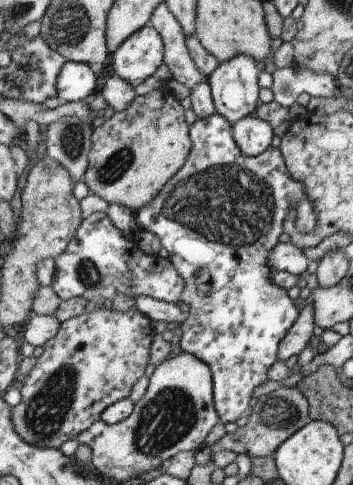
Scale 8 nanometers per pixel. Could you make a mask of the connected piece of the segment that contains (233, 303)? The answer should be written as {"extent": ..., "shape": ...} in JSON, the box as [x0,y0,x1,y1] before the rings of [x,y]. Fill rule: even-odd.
{"extent":[132,114,316,423],"shape":[[[218,114],[202,118],[202,120],[195,120],[188,127],[188,130],[192,146],[184,164],[182,164],[182,168],[160,188],[160,192],[148,204],[138,208],[132,215],[135,224],[140,224],[144,231],[158,236],[161,247],[168,252],[168,259],[174,266],[176,274],[184,280],[184,290],[182,290],[182,296],[180,296],[179,301],[184,302],[188,306],[188,312],[181,322],[181,335],[178,338],[178,343],[182,352],[190,353],[208,365],[212,381],[213,405],[220,422],[226,423],[235,421],[240,417],[240,414],[250,409],[254,388],[264,382],[264,380],[267,380],[268,369],[276,361],[277,346],[286,332],[290,330],[290,326],[298,318],[299,311],[296,310],[296,305],[292,303],[292,298],[289,294],[284,289],[278,288],[276,284],[270,282],[270,272],[272,270],[268,268],[268,254],[278,244],[278,236],[283,232],[282,222],[284,222],[284,216],[286,216],[289,209],[293,208],[295,210],[294,224],[296,229],[301,233],[309,233],[312,230],[312,226],[316,224],[316,214],[314,214],[314,208],[312,208],[312,204],[310,204],[310,200],[306,196],[306,190],[304,190],[306,184],[295,182],[288,176],[279,148],[268,146],[264,152],[254,157],[242,154],[234,140],[232,140],[232,136],[230,136],[229,122],[226,122],[226,119]]]}

